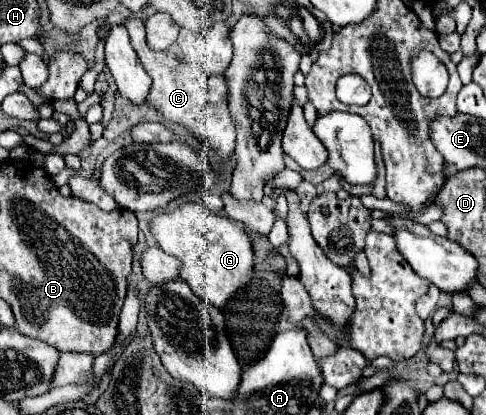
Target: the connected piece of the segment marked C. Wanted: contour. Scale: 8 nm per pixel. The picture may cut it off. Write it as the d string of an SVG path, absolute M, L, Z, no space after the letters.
M127 17L123 25L131 37L131 45L137 51L145 71L153 79L147 103L157 107L165 115L165 119L187 127L195 135L201 135L215 151L219 151L221 157L229 157L235 149L235 127L233 127L233 119L227 107L225 77L223 75L203 75L195 67L179 61L175 53L171 51L159 53L159 51L149 49L145 43L145 25L141 19Z

